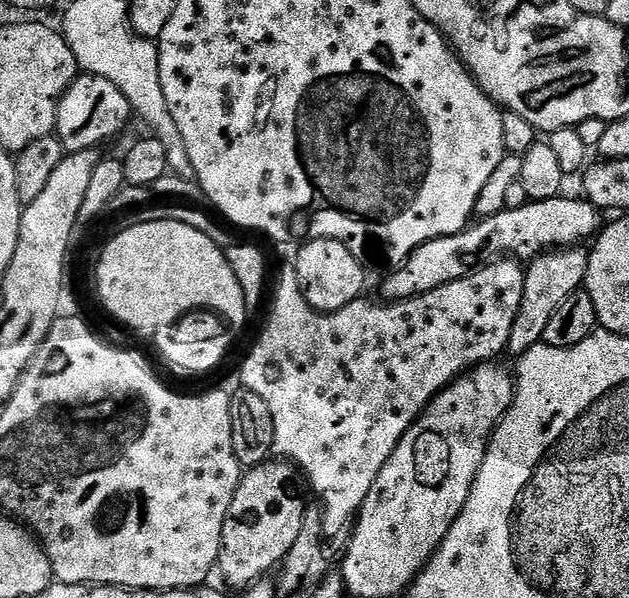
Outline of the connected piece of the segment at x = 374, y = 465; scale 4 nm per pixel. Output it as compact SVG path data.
M498 259L470 277L410 301L376 305L358 299L334 313L320 313L307 303L296 272L292 268L282 271L269 322L241 365L240 384L255 391L271 410L271 419L275 419L273 453L296 465L307 478L308 488L318 497L325 515L326 538L333 539L350 528L375 479L379 479L383 463L433 399L470 369L506 352L511 327L515 327L523 303L524 286L525 269L516 260Z

